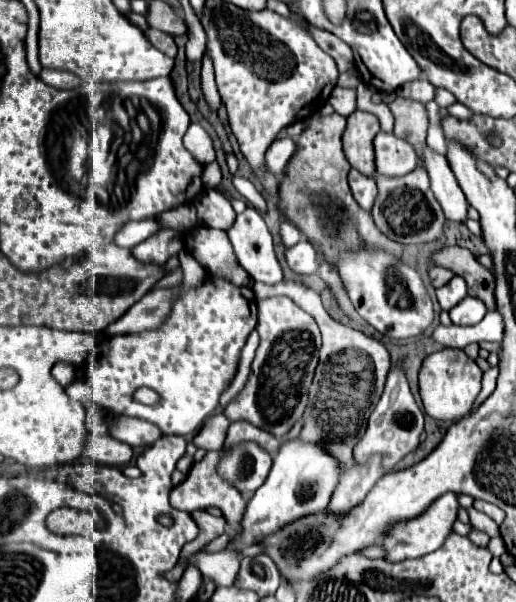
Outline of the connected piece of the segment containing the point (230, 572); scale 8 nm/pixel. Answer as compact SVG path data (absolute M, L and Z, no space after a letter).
M233 550L223 552L197 552L187 558L187 566L199 568L201 574L215 580L217 586L233 586L239 570L239 556Z

